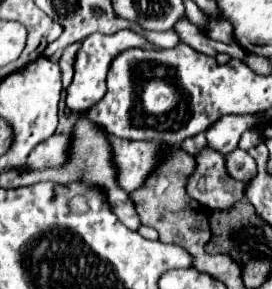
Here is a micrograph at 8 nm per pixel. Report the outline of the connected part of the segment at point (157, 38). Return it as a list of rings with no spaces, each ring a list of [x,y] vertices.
[[[134,25],[134,31],[142,31],[148,42],[162,49],[172,48],[180,43],[178,34],[173,29],[166,32],[146,32],[144,29],[140,29],[138,25]]]

